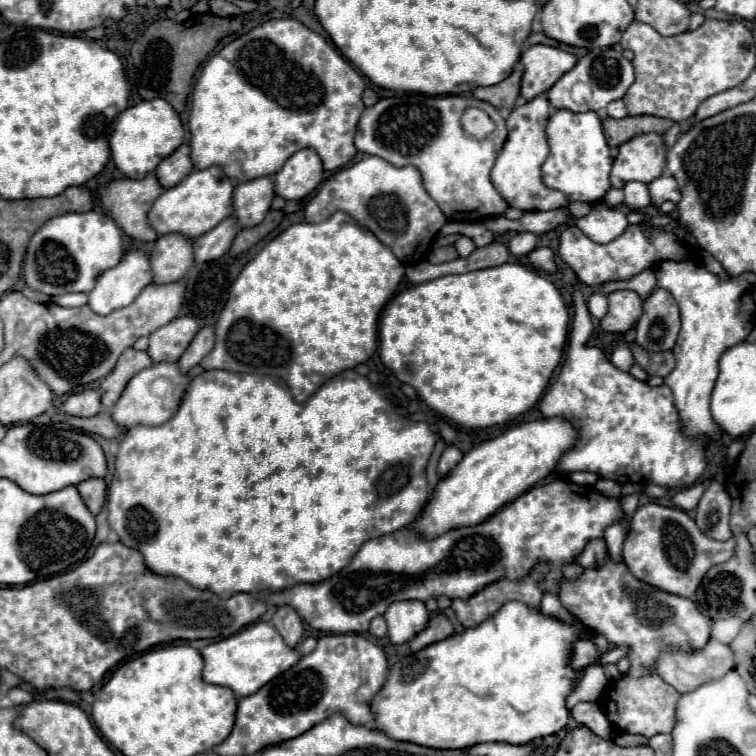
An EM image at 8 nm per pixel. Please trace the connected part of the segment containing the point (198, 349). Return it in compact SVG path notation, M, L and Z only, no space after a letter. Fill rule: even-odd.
M206 326L206 328L202 328L202 330L194 336L192 344L186 348L186 352L182 354L182 358L178 360L180 372L182 372L182 374L188 374L190 368L196 366L196 364L212 350L212 344L214 344L214 328L212 328L212 326Z

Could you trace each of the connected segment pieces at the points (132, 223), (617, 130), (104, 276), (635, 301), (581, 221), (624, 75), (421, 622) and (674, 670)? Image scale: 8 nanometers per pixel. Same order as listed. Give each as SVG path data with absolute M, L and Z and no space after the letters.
M148 174L142 180L132 180L132 178L120 178L120 180L112 180L104 186L98 188L98 198L100 198L100 206L112 216L112 220L134 240L142 240L142 242L154 242L158 238L158 234L148 226L146 222L146 214L152 206L152 202L160 196L162 188L156 180L154 174Z
M628 116L624 120L604 120L604 134L610 148L618 148L624 142L640 136L640 134L664 134L674 122L672 120L660 120L656 116Z
M128 252L116 268L102 272L94 290L88 294L88 306L94 314L106 316L132 300L150 284L152 270L142 252Z
M618 290L608 296L608 314L600 320L602 330L624 334L628 332L642 314L642 300L632 290Z
M594 204L590 214L578 218L576 226L594 242L606 244L618 238L628 226L626 214L606 204Z
M614 48L604 50L602 54L586 54L576 62L576 66L566 72L546 94L554 108L568 108L572 112L588 112L602 110L610 102L620 100L626 90L634 84L634 66Z
M420 600L394 602L388 606L388 612L384 612L384 618L388 624L388 638L392 640L392 644L404 644L412 640L430 622L430 614L424 602Z
M710 638L700 652L666 652L656 662L658 674L672 684L680 694L696 690L708 680L716 680L732 670L732 650L726 644Z

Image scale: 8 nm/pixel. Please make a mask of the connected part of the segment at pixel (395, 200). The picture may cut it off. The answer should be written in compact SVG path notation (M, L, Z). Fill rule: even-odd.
M366 156L364 160L346 166L324 180L324 184L308 200L304 216L308 222L322 222L338 210L350 214L360 226L368 228L402 262L410 260L414 254L422 254L424 258L434 236L446 224L446 216L426 194L420 172L412 166L396 168L378 156Z

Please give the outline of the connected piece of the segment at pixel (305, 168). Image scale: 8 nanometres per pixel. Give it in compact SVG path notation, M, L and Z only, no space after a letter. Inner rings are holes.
M310 148L292 154L286 164L272 176L274 194L284 200L308 198L322 182L322 162Z

